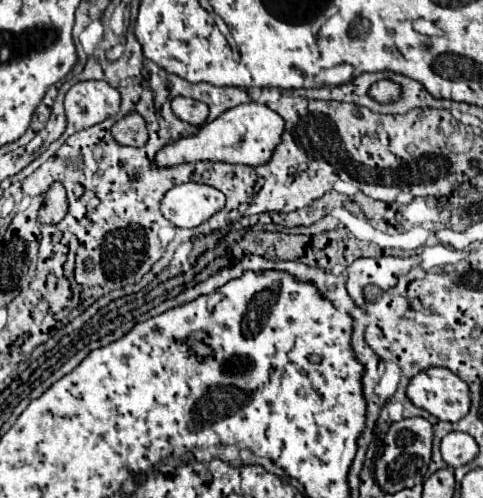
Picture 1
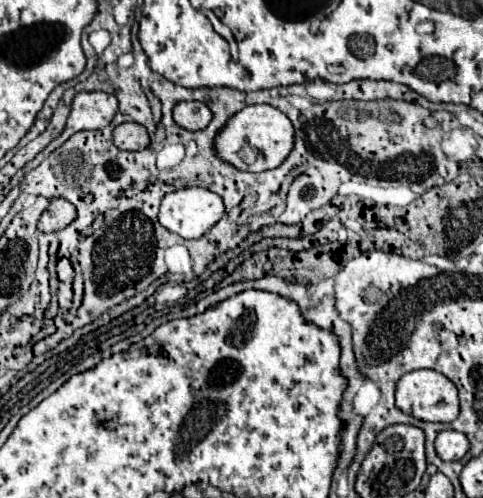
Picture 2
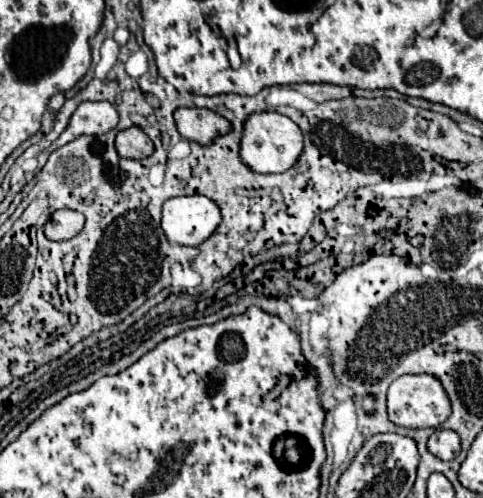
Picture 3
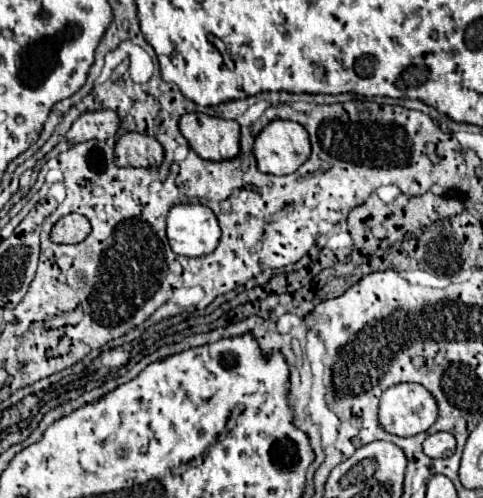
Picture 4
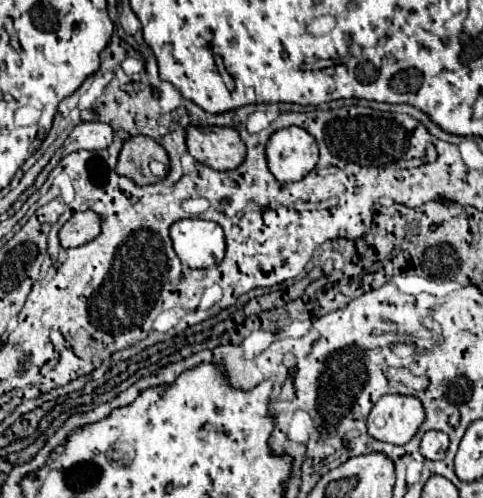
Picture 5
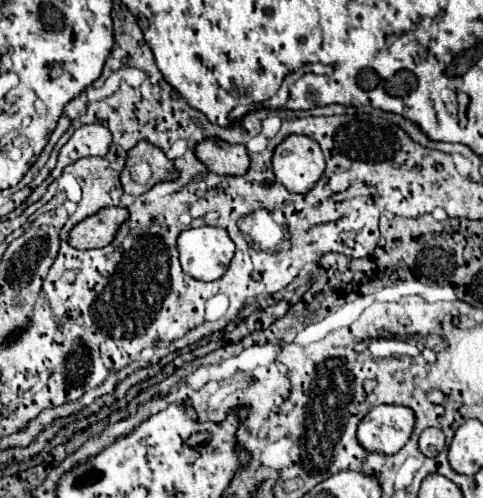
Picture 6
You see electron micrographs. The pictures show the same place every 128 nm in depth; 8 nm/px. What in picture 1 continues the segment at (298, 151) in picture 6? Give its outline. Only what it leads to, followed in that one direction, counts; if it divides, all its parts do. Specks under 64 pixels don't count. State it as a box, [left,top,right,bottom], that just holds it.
[156,102,284,168]

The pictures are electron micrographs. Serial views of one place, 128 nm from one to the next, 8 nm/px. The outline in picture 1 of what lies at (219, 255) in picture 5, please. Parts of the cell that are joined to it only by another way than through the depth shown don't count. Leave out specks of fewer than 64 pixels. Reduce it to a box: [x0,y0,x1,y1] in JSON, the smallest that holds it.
[160,184,224,228]

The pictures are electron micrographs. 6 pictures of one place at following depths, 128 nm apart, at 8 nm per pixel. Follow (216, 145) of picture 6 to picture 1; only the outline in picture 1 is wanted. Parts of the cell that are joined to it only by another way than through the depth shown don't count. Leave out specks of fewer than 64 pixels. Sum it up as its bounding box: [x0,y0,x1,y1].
[172,96,208,126]

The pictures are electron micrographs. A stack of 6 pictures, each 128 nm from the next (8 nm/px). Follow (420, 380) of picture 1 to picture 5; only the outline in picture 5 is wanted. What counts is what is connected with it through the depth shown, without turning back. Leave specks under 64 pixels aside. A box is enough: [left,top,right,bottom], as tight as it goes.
[368,396,424,444]

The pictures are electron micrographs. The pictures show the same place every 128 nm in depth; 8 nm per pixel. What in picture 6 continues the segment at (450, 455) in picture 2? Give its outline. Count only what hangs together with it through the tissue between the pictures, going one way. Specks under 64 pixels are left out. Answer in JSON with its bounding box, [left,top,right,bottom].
[418,428,444,456]

